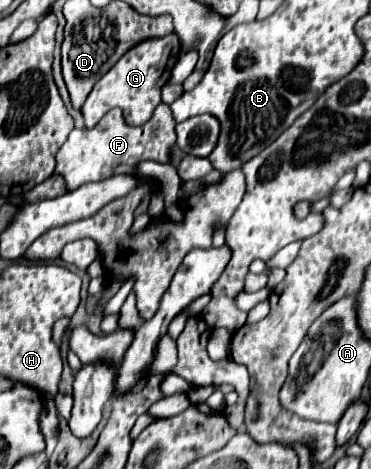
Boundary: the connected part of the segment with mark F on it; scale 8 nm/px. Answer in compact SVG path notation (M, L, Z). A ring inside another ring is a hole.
M161 103L157 105L153 117L141 125L141 127L131 127L125 123L123 115L121 115L121 109L111 109L93 129L73 129L67 137L67 141L63 143L63 147L59 149L57 153L57 165L55 165L55 175L61 175L63 181L66 182L68 190L77 189L77 186L81 186L83 182L97 182L114 175L133 175L136 176L136 167L141 161L149 161L149 159L155 159L155 161L163 161L161 157L163 155L171 155L171 149L175 145L175 119L171 115L171 109L169 105Z

